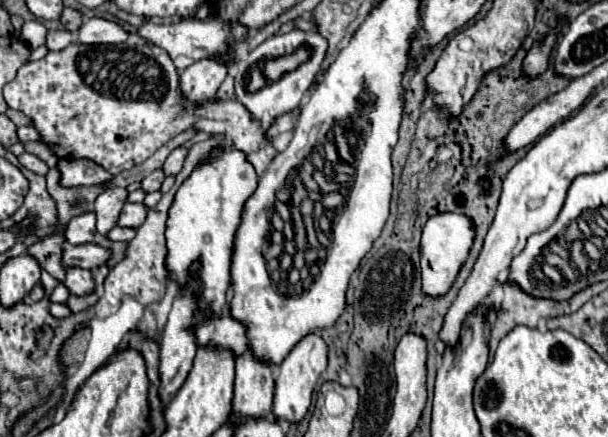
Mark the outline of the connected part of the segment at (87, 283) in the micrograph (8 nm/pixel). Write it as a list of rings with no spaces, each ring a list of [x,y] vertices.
[[[68,268],[64,284],[76,296],[84,296],[84,294],[90,294],[94,290],[92,274],[88,270],[84,270],[84,268]]]

